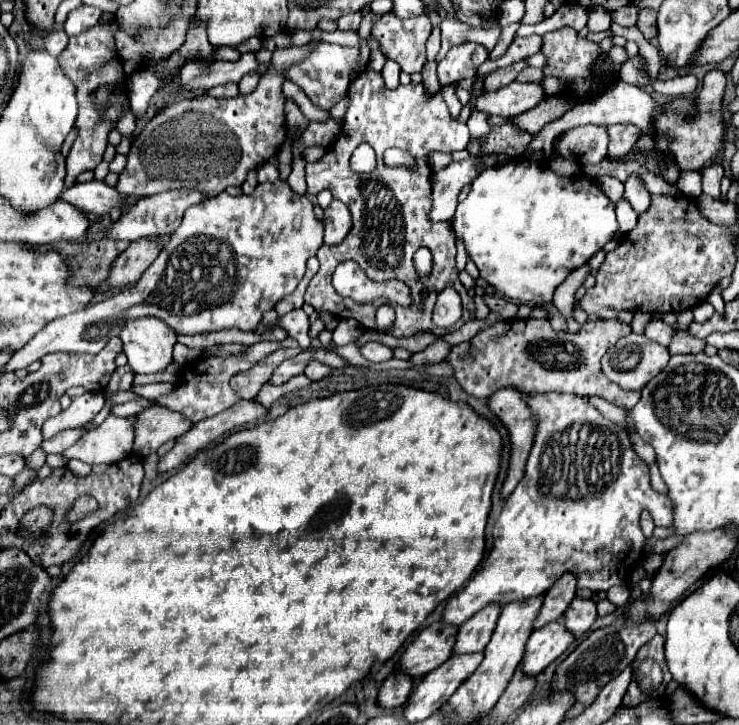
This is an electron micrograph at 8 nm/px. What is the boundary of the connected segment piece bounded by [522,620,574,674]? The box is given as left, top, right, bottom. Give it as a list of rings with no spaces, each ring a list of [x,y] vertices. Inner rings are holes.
[[[560,620],[548,622],[548,626],[542,626],[540,630],[534,630],[530,640],[528,640],[524,658],[522,658],[524,672],[526,674],[540,674],[572,642],[574,642],[572,632],[568,632],[566,626]]]

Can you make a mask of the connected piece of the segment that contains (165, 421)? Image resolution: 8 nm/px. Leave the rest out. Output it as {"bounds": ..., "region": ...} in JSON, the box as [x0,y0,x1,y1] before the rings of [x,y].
{"bounds":[134,402,192,458],"region":[[[150,402],[140,414],[134,416],[134,420],[134,452],[142,458],[192,428],[190,420],[186,420],[178,412],[160,406],[158,402]]]}

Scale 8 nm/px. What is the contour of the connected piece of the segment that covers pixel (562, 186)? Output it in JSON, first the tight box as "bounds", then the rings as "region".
{"bounds":[452,158,618,306],"region":[[[516,158],[502,168],[486,168],[474,182],[464,202],[458,204],[452,230],[464,240],[466,252],[476,262],[480,276],[502,295],[520,304],[540,306],[552,300],[552,292],[570,270],[584,266],[618,230],[614,204],[592,178],[560,178],[538,162]]]}

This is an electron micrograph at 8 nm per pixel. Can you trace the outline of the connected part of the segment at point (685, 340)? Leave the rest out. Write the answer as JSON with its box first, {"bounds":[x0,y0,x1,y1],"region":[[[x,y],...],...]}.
{"bounds":[668,330,706,354],"region":[[[678,330],[668,346],[670,354],[698,354],[704,352],[704,348],[706,348],[706,340],[694,338],[686,330]]]}

